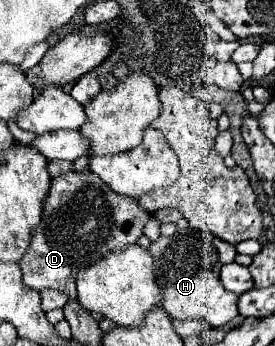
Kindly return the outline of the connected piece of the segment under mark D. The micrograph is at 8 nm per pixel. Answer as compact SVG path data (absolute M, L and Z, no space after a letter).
M68 172L52 178L40 224L32 230L32 240L20 260L24 284L34 290L52 288L76 298L76 274L100 260L106 252L134 244L150 214L134 198L118 196L94 172Z

